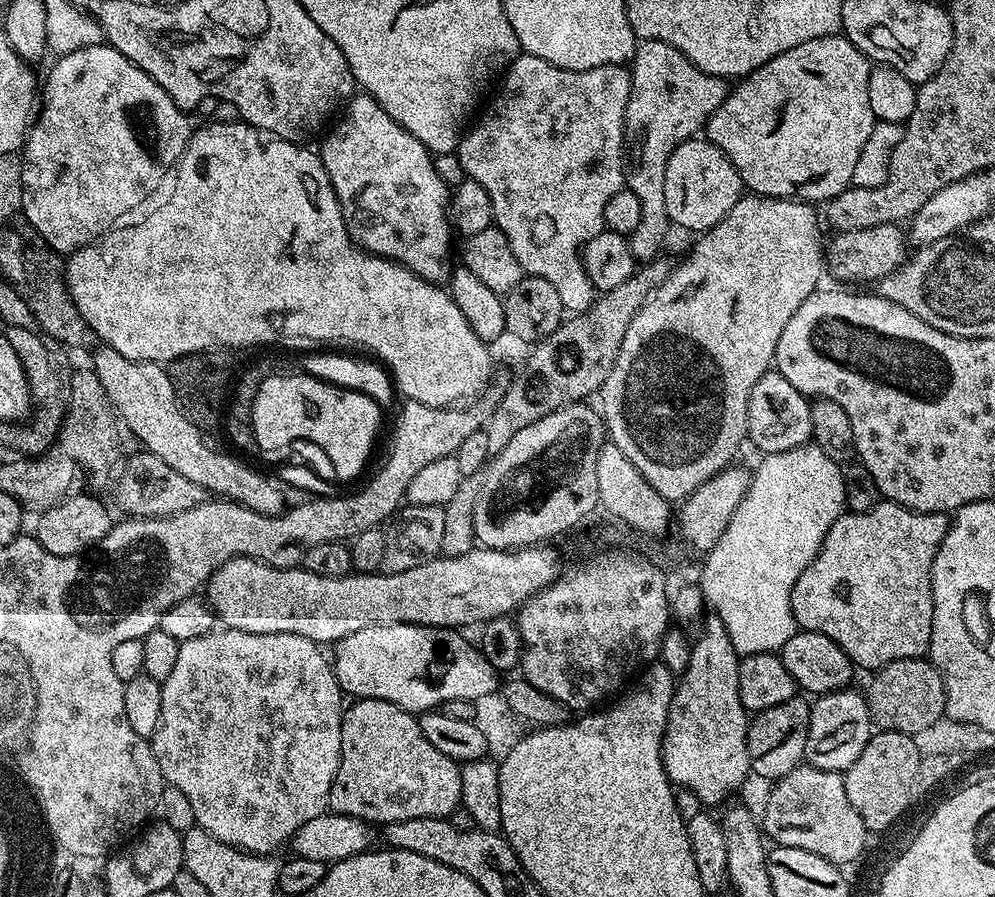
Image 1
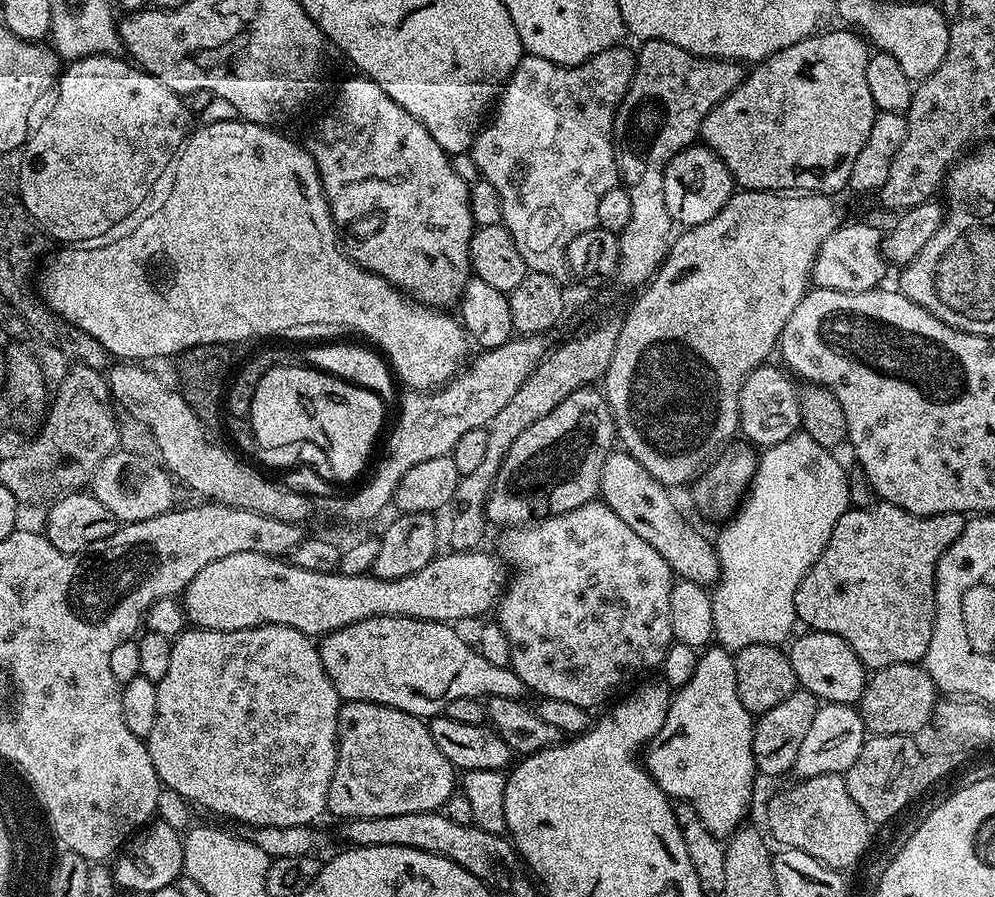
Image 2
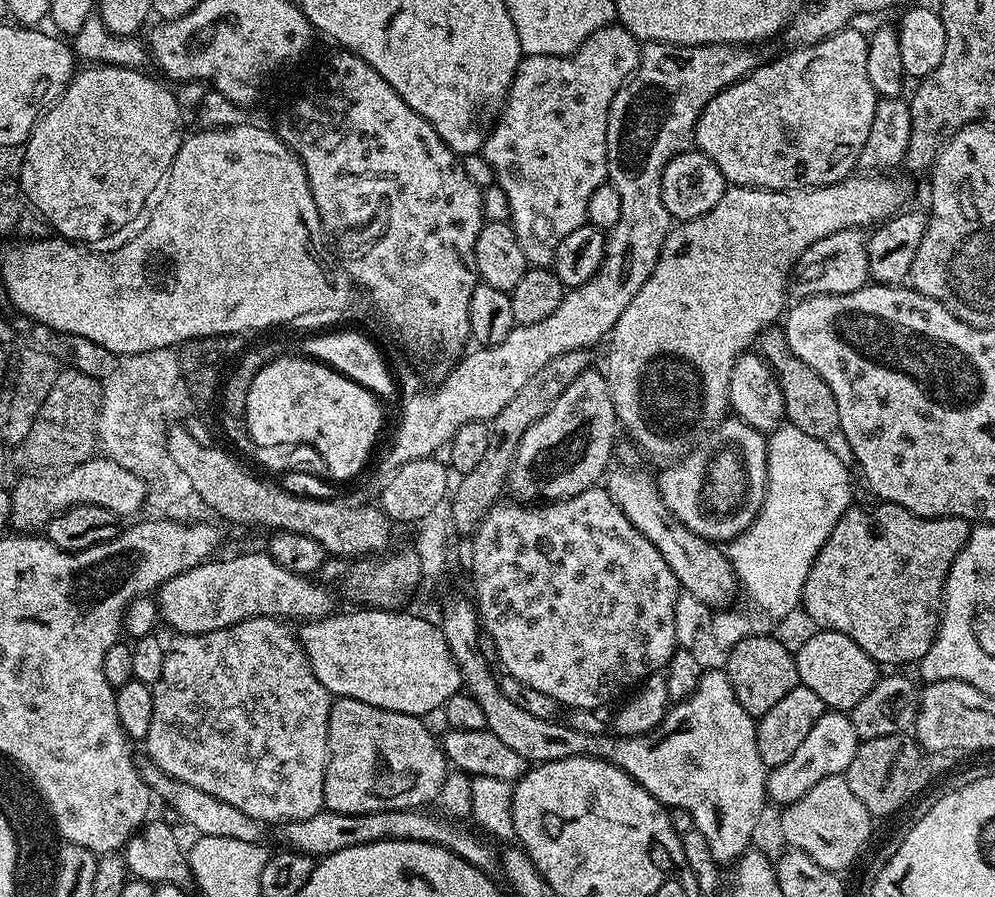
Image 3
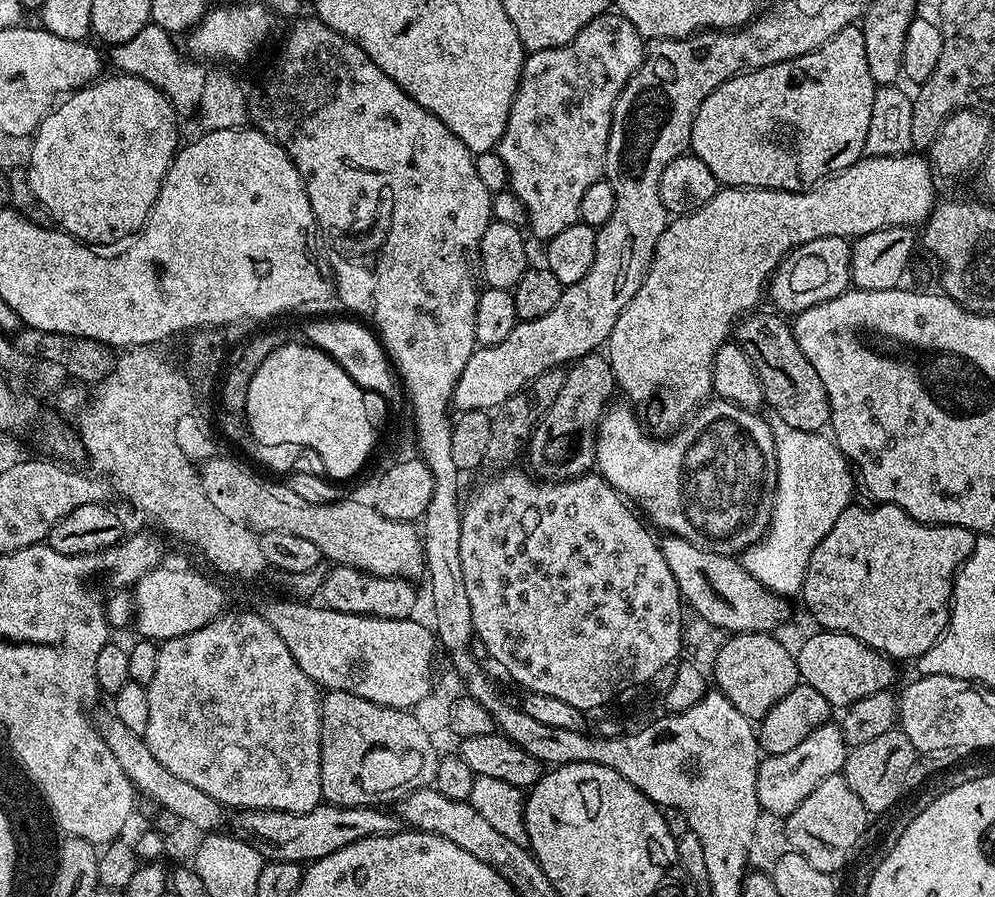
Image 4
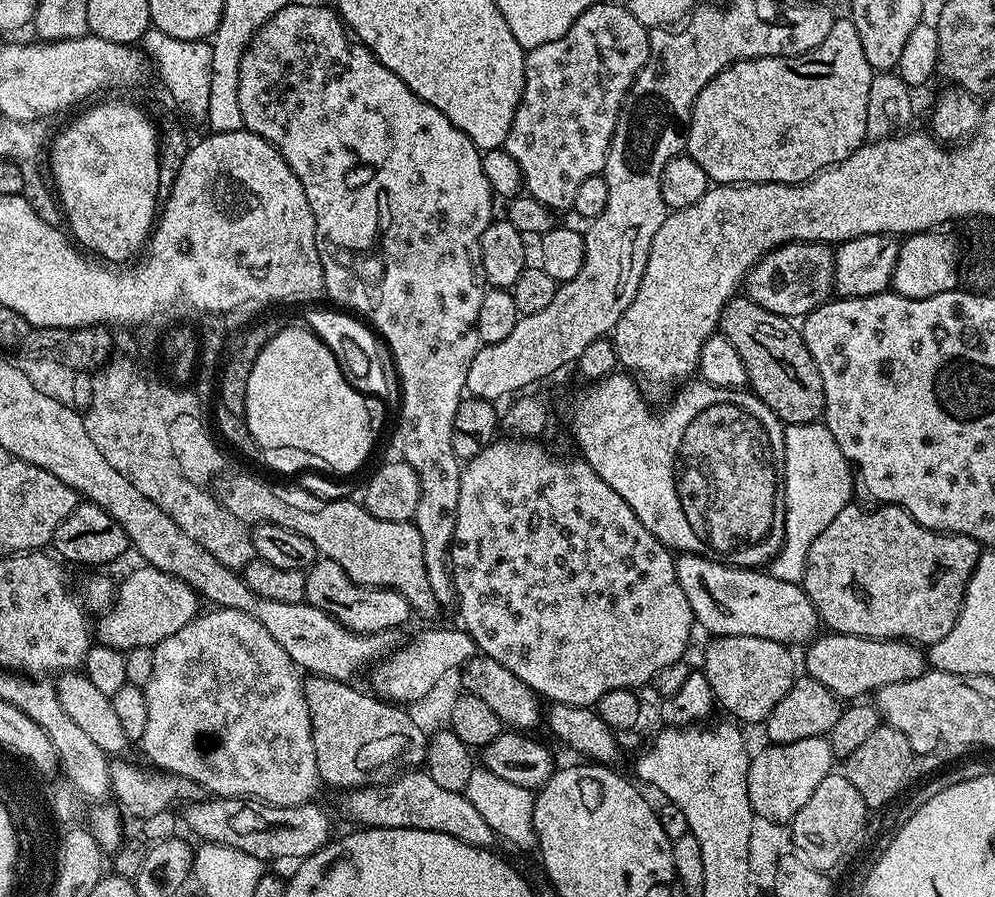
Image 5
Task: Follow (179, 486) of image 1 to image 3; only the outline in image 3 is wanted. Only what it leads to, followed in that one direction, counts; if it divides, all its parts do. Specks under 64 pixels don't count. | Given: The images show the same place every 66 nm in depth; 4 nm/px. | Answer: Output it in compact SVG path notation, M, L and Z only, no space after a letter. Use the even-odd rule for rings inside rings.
M101 454L93 455L91 460L81 464L71 465L67 470L51 474L23 475L14 488L12 487L11 525L15 529L33 531L45 527L48 521L59 512L75 504L93 504L110 510L121 518L132 516L145 507L148 490L144 480L120 466L117 462L108 460Z

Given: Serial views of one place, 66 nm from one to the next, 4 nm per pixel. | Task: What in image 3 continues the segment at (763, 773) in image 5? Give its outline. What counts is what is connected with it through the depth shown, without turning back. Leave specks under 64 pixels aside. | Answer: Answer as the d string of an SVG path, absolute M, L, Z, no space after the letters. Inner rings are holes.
M826 710L818 722L814 722L814 730L806 734L802 746L794 750L793 756L786 758L782 766L771 769L766 776L766 796L773 805L783 806L798 802L806 790L818 786L822 778L831 776L844 776L847 773L850 762L854 758L858 741L854 734L851 715L835 710Z

